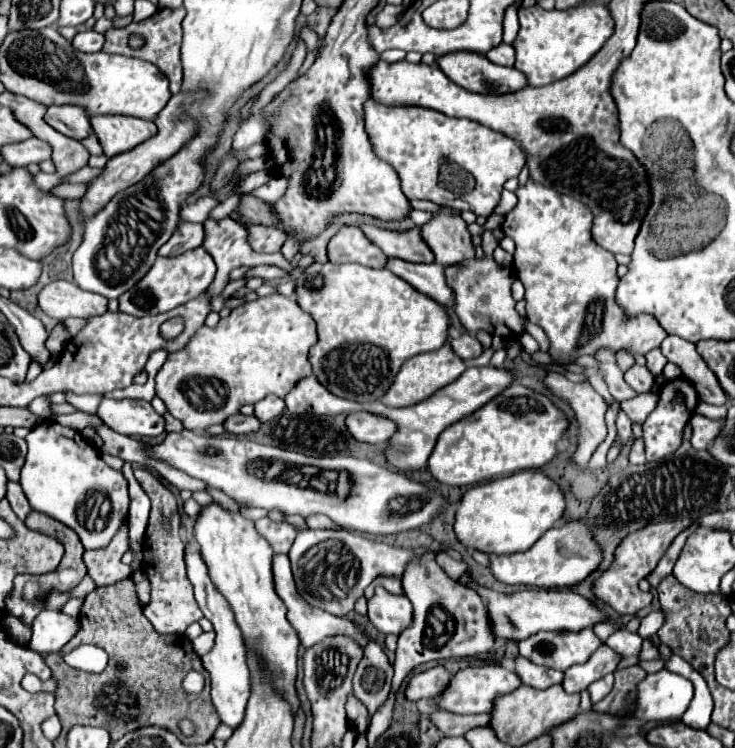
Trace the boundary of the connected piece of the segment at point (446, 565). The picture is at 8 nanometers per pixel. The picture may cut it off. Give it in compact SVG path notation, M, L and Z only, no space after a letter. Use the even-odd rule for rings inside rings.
M443 551L437 553L437 563L439 563L453 579L459 579L461 573L467 571L467 563L465 563L465 561L455 561L455 559L451 559L451 557Z

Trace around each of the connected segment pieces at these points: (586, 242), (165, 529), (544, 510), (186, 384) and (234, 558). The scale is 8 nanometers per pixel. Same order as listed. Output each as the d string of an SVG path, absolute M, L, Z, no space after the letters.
M529 179L525 185L519 185L517 191L517 205L505 215L501 225L503 233L515 241L515 271L519 281L525 287L525 301L527 301L527 319L545 329L551 341L551 357L559 363L571 363L575 357L591 355L597 347L613 347L615 351L627 349L629 353L641 353L655 349L667 337L667 333L659 327L653 315L639 315L639 317L625 317L621 307L615 303L615 289L619 283L617 277L617 261L615 255L605 251L597 245L591 237L593 213L591 209L563 193L547 189L537 181Z
M145 467L135 469L135 479L151 499L151 515L143 541L143 571L149 579L151 598L149 604L143 608L143 613L149 621L157 621L157 625L151 623L157 633L183 635L191 623L203 617L203 613L193 597L193 585L189 583L185 573L183 561L185 543L181 539L181 519L177 511L177 501L173 493L149 469Z
M519 471L507 477L491 479L471 487L455 517L457 539L467 549L483 553L517 553L527 551L547 529L551 529L565 513L565 495L561 487L541 471Z
M283 295L261 297L233 309L233 313L223 317L215 329L209 329L207 325L201 327L201 331L197 331L197 335L189 341L189 347L171 353L155 377L157 395L167 405L169 413L185 425L185 429L201 433L211 425L225 423L227 417L239 413L245 403L253 405L271 393L285 397L299 379L311 375L307 353L315 343L315 323L311 315L297 305L297 301Z
M217 501L201 507L195 519L195 539L201 545L201 555L209 567L209 575L215 587L225 595L235 613L237 625L243 631L243 641L261 643L265 651L265 661L273 663L281 673L281 691L293 703L293 711L299 709L299 699L295 695L295 675L297 675L297 647L299 639L291 623L285 619L285 605L277 599L273 591L271 559L273 549L263 535L257 533L255 523L245 519L241 511L227 511Z

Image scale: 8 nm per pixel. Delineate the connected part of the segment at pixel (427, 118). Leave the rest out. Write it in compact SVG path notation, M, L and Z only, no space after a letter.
M369 99L365 103L365 127L371 135L371 143L377 155L393 165L401 179L401 189L409 199L427 199L457 211L473 211L475 215L489 217L501 199L503 183L511 177L517 177L525 165L525 151L515 139L499 137L497 131L481 123L447 117L439 111L417 105L393 107Z

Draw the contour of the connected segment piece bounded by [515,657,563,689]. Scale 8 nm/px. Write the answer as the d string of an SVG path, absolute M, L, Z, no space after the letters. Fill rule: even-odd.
M517 657L515 663L517 663L517 675L529 687L547 689L547 687L563 681L563 673L561 671L547 669L547 667L537 667L537 665L529 663L529 659L521 659L521 657Z

